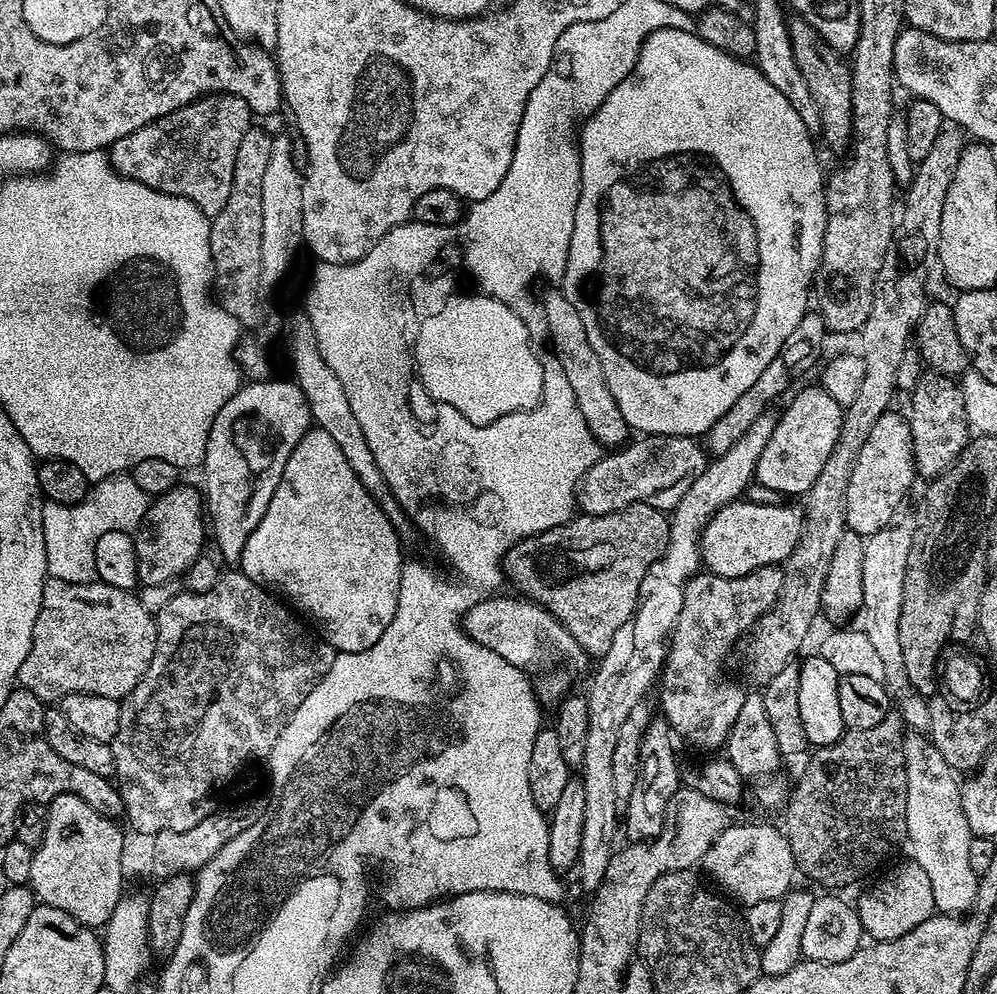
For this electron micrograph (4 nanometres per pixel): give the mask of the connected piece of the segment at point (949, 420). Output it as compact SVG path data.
M924 370L921 371L917 384L910 391L910 397L912 397L912 416L907 417L907 422L912 431L916 470L921 477L935 478L955 462L970 439L960 385L951 376Z

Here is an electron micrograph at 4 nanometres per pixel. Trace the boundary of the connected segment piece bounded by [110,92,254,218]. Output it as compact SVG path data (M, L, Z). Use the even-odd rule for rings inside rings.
M217 92L210 96L201 96L186 106L142 126L142 130L134 130L126 138L118 138L110 149L112 167L122 176L142 182L159 192L174 194L178 198L186 198L198 206L209 218L216 216L222 206L226 206L226 198L230 198L230 186L234 182L234 158L238 158L238 145L242 142L242 134L253 123L254 113L238 98L229 92Z

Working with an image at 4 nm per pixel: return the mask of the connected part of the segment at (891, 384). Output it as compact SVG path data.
M946 126L934 140L926 158L917 163L912 181L907 185L904 208L901 216L899 213L893 231L891 248L878 270L870 316L858 331L858 352L864 357L862 387L854 402L850 402L850 406L844 409L838 442L834 442L834 450L830 450L814 486L810 486L806 493L808 508L803 509L804 529L798 546L794 546L782 565L784 585L780 597L776 599L775 606L747 633L742 644L744 672L756 686L767 684L774 678L774 674L778 674L778 670L782 670L782 666L797 659L796 651L803 646L804 639L816 620L816 614L818 616L821 611L820 599L827 570L830 569L830 560L837 549L838 540L846 531L846 490L850 486L850 474L854 472L854 462L858 462L862 446L870 438L870 430L874 430L874 422L878 422L878 418L889 411L891 404L888 403L891 402L892 395L897 395L895 374L897 367L906 363L904 351L910 348L916 323L924 312L924 283L928 280L928 263L931 260L933 263L940 245L946 193L964 147L965 133L956 126Z

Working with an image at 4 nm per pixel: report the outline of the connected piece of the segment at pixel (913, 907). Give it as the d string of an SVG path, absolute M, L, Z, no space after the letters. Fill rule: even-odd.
M911 862L894 865L873 888L861 894L854 907L860 916L863 931L873 941L902 938L902 934L910 934L914 926L922 926L922 922L936 912L930 878L926 878L926 870L922 870L922 866Z

